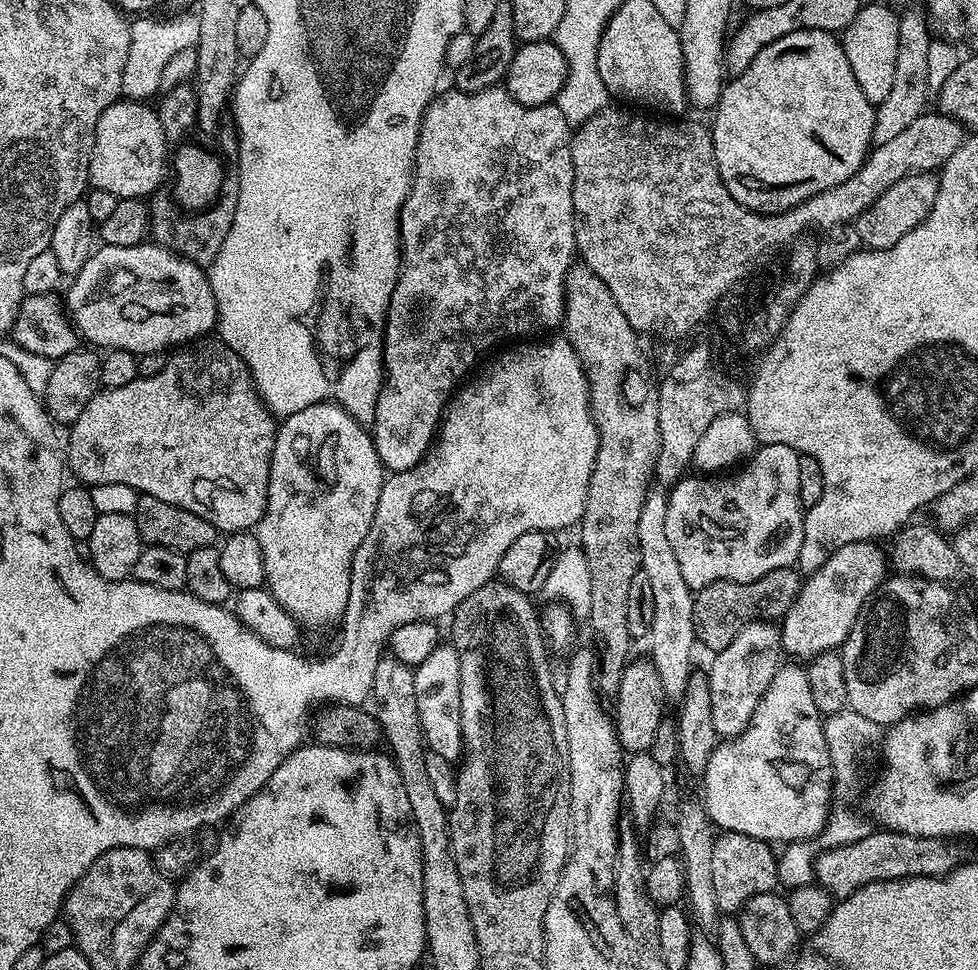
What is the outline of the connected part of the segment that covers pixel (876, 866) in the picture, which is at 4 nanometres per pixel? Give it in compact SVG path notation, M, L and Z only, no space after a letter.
M877 830L858 842L823 849L816 860L815 883L825 888L837 901L842 901L854 894L854 890L870 886L870 882L905 880L911 876L944 876L962 863L960 848L956 844L959 843L952 838Z

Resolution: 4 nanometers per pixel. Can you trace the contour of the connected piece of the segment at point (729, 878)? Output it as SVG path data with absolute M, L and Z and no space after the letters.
M724 832L714 842L714 898L721 913L736 914L754 894L771 892L777 887L777 853L766 840L750 838L750 834Z

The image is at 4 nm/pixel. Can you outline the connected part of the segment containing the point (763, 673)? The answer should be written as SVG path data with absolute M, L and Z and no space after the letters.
M756 620L745 626L734 642L730 642L730 646L715 653L711 659L712 669L707 669L706 675L710 686L714 730L717 737L731 738L746 730L754 710L758 710L762 694L766 694L766 686L770 686L774 674L780 669L782 645L779 627L766 620Z

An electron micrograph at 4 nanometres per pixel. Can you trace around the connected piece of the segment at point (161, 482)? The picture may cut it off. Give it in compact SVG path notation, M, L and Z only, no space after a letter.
M204 338L195 345L196 352L180 350L169 355L166 370L153 376L137 376L134 382L126 382L126 386L113 388L101 387L99 392L90 398L86 410L78 414L78 418L70 425L72 432L66 436L66 464L77 476L79 483L84 486L99 486L108 483L122 483L130 486L138 494L162 498L162 502L170 502L170 506L182 506L182 510L190 510L190 514L198 514L198 518L206 518L216 527L217 533L231 534L233 532L247 532L255 529L268 511L268 487L270 486L270 466L272 465L272 451L276 441L277 417L264 405L264 399L256 390L250 370L246 366L244 357L231 352L219 339Z

